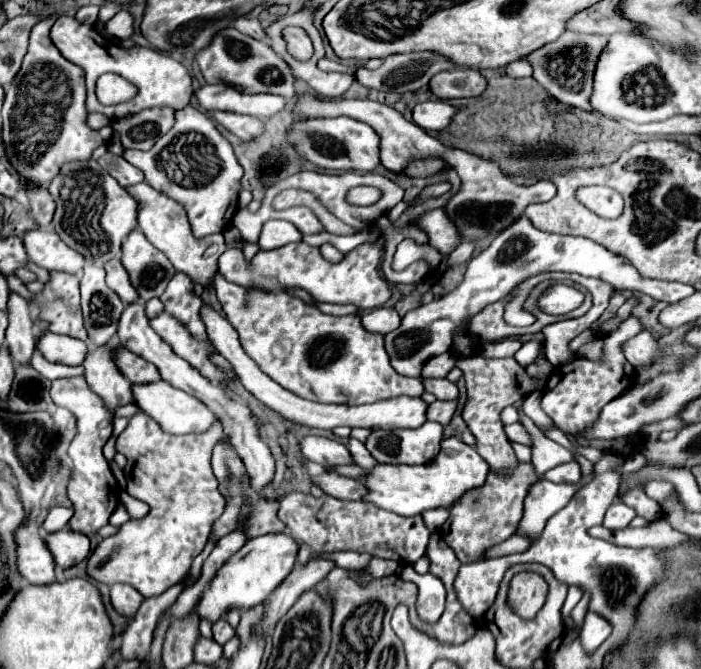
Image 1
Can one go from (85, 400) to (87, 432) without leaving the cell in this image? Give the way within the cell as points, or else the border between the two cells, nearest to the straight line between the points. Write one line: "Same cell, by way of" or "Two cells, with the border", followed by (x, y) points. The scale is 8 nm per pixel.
Same cell, by way of (89, 416)

